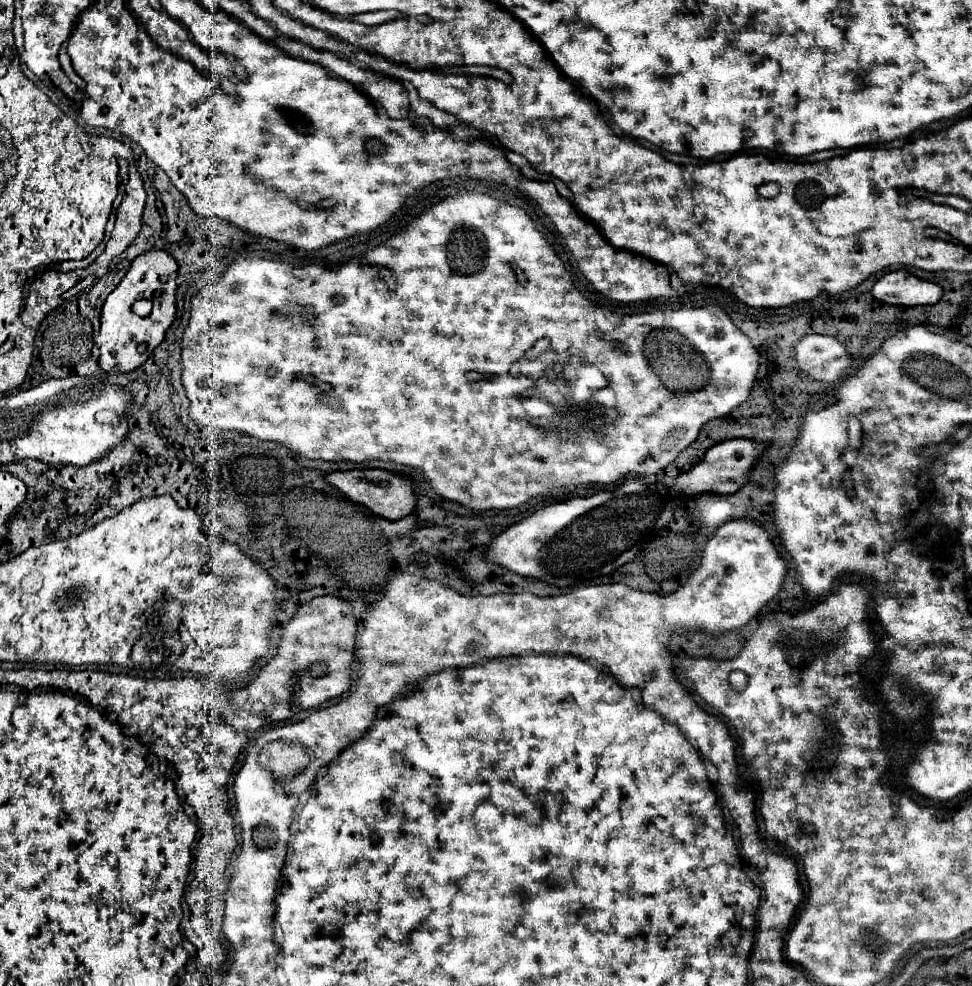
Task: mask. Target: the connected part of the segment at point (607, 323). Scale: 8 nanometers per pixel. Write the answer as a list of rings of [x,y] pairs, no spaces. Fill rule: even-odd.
[[[462,192],[462,194],[454,196],[454,198],[446,198],[446,200],[442,200],[442,202],[436,202],[430,210],[426,210],[424,214],[420,214],[418,218],[414,218],[414,220],[406,226],[406,230],[402,230],[400,234],[392,236],[392,238],[390,238],[388,242],[384,242],[382,246],[370,250],[368,256],[376,256],[376,260],[374,260],[374,262],[368,262],[368,264],[360,264],[360,266],[358,266],[358,262],[350,262],[350,264],[344,264],[344,266],[334,268],[334,270],[330,270],[330,268],[322,268],[322,266],[316,266],[316,264],[314,264],[314,266],[306,266],[306,268],[294,268],[294,266],[288,266],[286,262],[272,262],[272,260],[262,260],[262,258],[238,258],[238,260],[234,260],[234,262],[230,264],[230,268],[226,270],[226,274],[222,276],[220,282],[216,282],[216,284],[208,284],[204,290],[200,290],[200,292],[194,296],[194,300],[192,300],[192,318],[190,318],[190,324],[188,324],[188,328],[186,328],[186,332],[184,332],[184,338],[182,338],[182,366],[184,366],[182,384],[184,384],[184,388],[186,388],[186,396],[188,396],[188,400],[190,400],[190,418],[192,418],[196,424],[200,424],[200,426],[212,426],[212,428],[216,428],[216,430],[238,430],[238,432],[244,432],[244,434],[254,436],[254,438],[258,438],[258,440],[280,442],[282,446],[294,450],[296,454],[300,454],[300,456],[304,456],[304,458],[312,458],[312,460],[330,460],[330,462],[340,462],[340,460],[350,460],[350,462],[390,460],[390,462],[398,462],[398,464],[404,464],[404,466],[412,466],[412,468],[420,470],[420,472],[428,478],[430,486],[434,488],[434,492],[436,492],[438,496],[442,496],[442,498],[446,498],[446,500],[452,500],[452,502],[458,502],[458,504],[462,504],[462,506],[466,506],[466,508],[470,508],[470,510],[488,510],[488,508],[516,508],[516,506],[528,502],[532,496],[546,494],[546,492],[552,490],[552,488],[576,486],[576,482],[584,482],[584,484],[594,484],[594,482],[598,482],[598,484],[614,484],[620,480],[620,478],[626,478],[626,476],[646,476],[646,474],[656,474],[658,470],[664,470],[670,462],[674,462],[676,456],[696,440],[700,428],[702,428],[708,420],[714,420],[714,418],[726,416],[726,414],[732,412],[732,408],[736,408],[736,406],[740,406],[742,402],[746,402],[748,396],[750,396],[750,390],[752,390],[752,386],[754,386],[754,382],[756,382],[758,358],[760,358],[760,356],[758,356],[758,350],[752,346],[750,338],[748,338],[744,332],[740,332],[740,330],[732,324],[732,320],[726,316],[726,312],[724,312],[720,306],[690,308],[690,310],[686,310],[686,308],[680,308],[680,310],[670,310],[670,308],[666,308],[666,310],[657,309],[654,310],[654,312],[632,314],[632,316],[628,316],[628,314],[622,316],[622,314],[616,314],[616,312],[612,312],[612,310],[608,310],[608,308],[594,306],[590,300],[586,300],[586,298],[574,288],[574,284],[572,284],[572,280],[570,280],[566,268],[562,266],[560,258],[558,258],[556,252],[550,248],[550,244],[546,242],[546,238],[534,228],[530,216],[528,216],[522,208],[512,206],[512,204],[506,204],[506,202],[500,202],[500,200],[495,200],[487,194]],[[378,266],[384,266],[386,270],[392,272],[392,276],[394,276],[394,280],[396,280],[396,284],[398,284],[398,290],[394,290],[394,292],[388,290],[388,286],[386,286],[384,280],[380,278]],[[519,269],[524,272],[524,276],[516,275],[516,272],[518,272]],[[654,330],[656,330],[654,346],[646,346],[646,338],[648,338]],[[542,338],[549,338],[551,349],[541,353],[533,360],[526,359],[526,350],[530,350],[532,344]],[[650,366],[660,368],[660,374],[654,374],[654,370],[652,370]],[[508,372],[514,372],[512,376],[516,376],[516,388],[518,388],[520,392],[516,390],[516,398],[512,398],[512,406],[508,406],[508,410],[506,410],[506,404],[502,404],[504,410],[500,410],[500,398],[504,398],[504,390],[500,390],[500,382],[504,382],[504,378],[508,378]],[[698,376],[700,376],[700,380],[702,380],[704,392],[698,390],[698,392],[690,392],[690,394],[688,394],[688,392],[686,392],[686,394],[680,394],[680,382],[684,384],[682,388],[688,388],[688,384],[694,384],[694,380],[696,380]],[[666,380],[676,382],[676,386],[678,386],[678,388],[676,388],[676,394],[670,392],[670,388],[666,388],[666,386],[662,384],[662,382],[666,382]],[[712,402],[714,402],[714,418],[702,418],[702,408],[706,408],[706,406],[712,404]]]

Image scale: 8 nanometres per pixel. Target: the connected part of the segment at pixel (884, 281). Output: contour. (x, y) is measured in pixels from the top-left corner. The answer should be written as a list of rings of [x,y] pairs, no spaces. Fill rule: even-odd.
[[[896,270],[884,274],[874,284],[872,296],[884,304],[922,306],[936,304],[942,298],[942,288],[936,282],[928,282],[904,270]]]

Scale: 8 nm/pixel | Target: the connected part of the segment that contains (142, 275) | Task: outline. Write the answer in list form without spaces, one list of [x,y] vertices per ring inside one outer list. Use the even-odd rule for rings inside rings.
[[[150,250],[140,254],[122,282],[116,286],[114,292],[104,302],[102,308],[102,326],[100,326],[100,368],[106,372],[130,372],[138,366],[142,366],[150,352],[164,340],[166,330],[174,322],[176,316],[176,284],[178,278],[178,264],[166,250]],[[158,290],[164,290],[164,294],[156,294]],[[138,298],[150,298],[154,300],[154,308],[146,318],[138,318],[132,314],[132,304]]]

